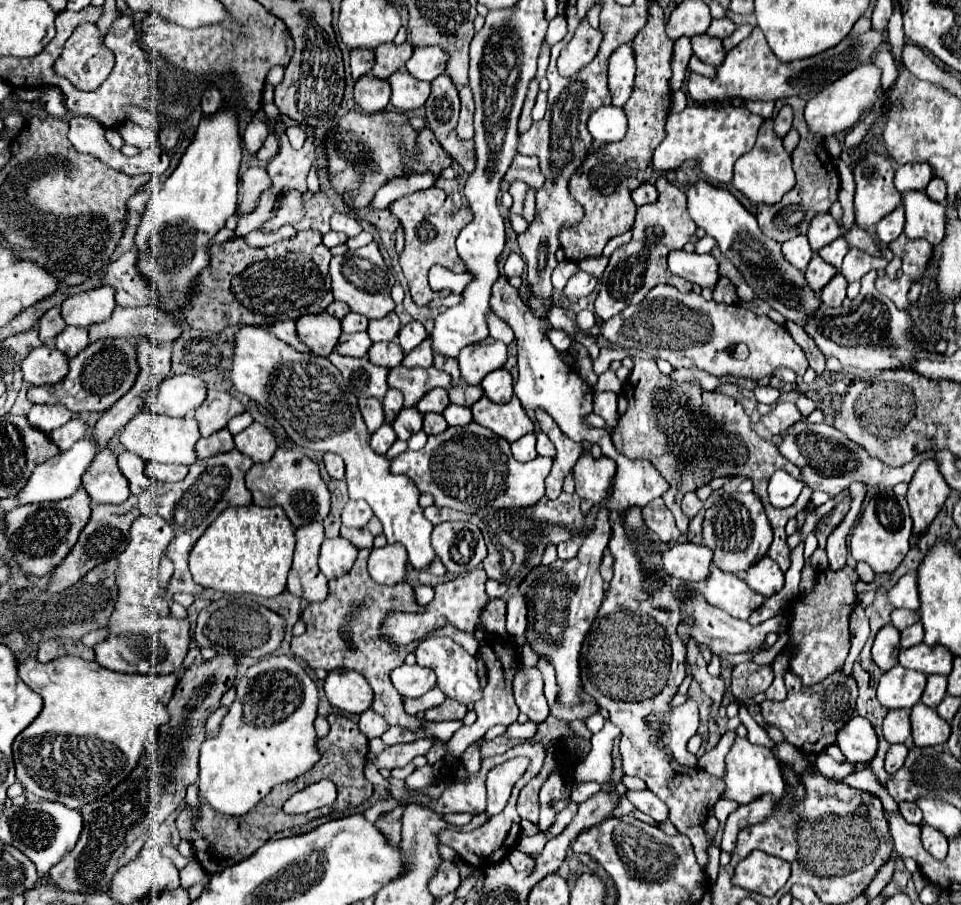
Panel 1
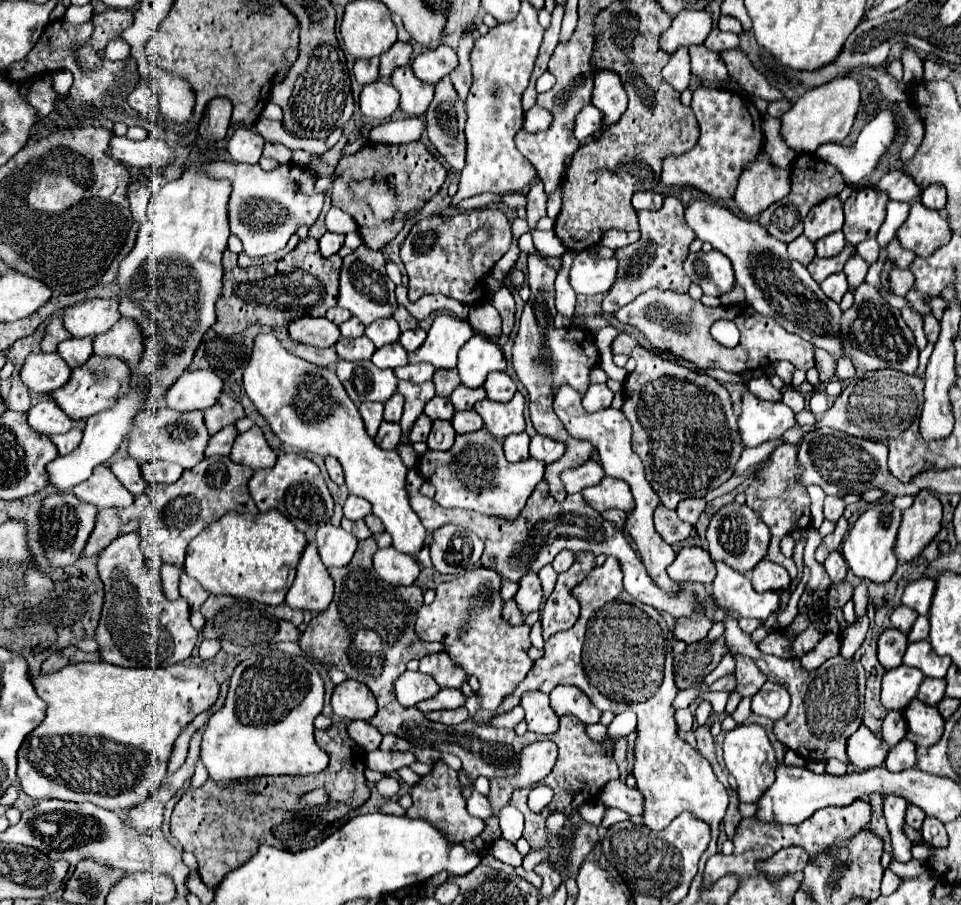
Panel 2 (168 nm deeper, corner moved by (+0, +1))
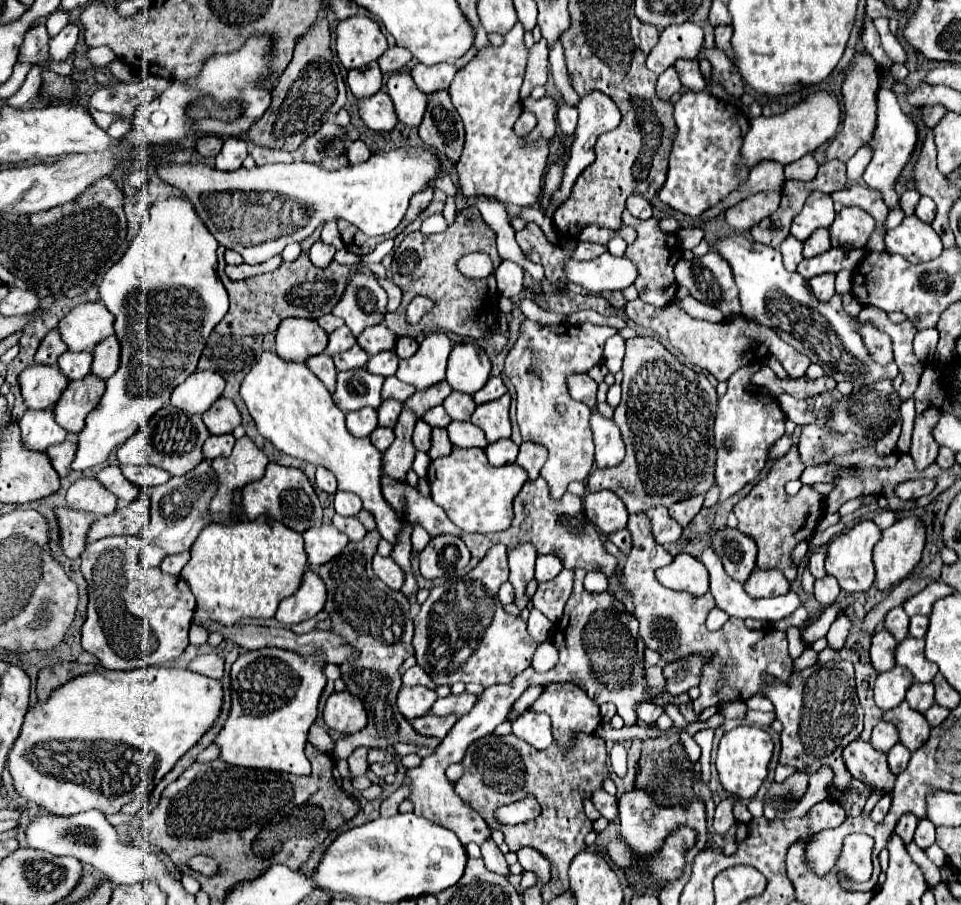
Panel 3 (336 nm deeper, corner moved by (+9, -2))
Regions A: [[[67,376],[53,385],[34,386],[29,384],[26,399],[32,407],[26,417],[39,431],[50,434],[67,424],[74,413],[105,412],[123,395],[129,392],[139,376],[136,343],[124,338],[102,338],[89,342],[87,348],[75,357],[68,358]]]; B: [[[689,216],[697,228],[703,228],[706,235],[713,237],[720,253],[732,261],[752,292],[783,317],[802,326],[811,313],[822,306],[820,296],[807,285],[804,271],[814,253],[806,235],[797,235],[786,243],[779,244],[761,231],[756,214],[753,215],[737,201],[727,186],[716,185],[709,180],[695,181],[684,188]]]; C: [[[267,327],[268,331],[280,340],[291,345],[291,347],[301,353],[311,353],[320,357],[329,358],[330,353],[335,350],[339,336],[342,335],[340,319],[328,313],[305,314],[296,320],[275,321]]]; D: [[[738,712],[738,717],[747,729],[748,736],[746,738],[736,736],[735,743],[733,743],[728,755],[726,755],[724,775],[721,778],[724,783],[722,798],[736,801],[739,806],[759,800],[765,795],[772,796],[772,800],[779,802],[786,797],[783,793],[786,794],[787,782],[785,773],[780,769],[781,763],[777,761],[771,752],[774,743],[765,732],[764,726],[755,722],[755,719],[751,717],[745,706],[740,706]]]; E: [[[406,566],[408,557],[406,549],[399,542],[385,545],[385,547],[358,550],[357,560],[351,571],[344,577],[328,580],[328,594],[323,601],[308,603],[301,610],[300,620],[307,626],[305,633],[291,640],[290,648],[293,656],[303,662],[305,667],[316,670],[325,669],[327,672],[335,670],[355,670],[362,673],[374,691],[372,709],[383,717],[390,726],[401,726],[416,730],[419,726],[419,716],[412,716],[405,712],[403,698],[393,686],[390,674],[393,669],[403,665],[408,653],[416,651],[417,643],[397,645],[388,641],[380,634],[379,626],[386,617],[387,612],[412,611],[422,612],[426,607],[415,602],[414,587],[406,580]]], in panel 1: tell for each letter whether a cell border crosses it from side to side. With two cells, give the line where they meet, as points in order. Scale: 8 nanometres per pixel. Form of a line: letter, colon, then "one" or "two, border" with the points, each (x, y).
A: two, border (32, 404), (59, 403), (66, 406), (73, 413)
B: two, border (782, 244), (782, 256), (790, 264), (803, 272)
C: two, border (296, 320), (296, 333), (310, 351)
D: two, border (747, 737), (752, 743), (763, 745), (771, 750)
E: two, border (372, 549), (367, 557), (366, 568), (376, 582), (389, 585), (405, 580)

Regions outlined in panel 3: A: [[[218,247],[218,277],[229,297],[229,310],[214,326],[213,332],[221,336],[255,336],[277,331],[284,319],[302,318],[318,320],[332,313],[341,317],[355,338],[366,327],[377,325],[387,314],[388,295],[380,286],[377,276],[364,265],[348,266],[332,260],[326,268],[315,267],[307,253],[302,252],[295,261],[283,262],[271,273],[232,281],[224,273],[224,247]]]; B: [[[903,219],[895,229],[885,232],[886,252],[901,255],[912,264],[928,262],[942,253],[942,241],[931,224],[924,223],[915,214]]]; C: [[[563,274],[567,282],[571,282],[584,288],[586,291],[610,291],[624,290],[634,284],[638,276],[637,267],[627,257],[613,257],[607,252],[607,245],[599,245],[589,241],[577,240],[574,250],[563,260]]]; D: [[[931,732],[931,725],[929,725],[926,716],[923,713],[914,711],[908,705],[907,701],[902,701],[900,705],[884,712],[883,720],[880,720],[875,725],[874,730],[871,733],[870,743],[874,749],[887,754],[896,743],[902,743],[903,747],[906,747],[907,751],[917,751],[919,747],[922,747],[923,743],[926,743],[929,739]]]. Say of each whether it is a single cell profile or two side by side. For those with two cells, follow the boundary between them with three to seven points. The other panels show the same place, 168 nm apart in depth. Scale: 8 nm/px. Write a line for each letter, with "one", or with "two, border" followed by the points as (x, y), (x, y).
A: two, border (356, 266), (349, 274), (342, 294), (331, 309), (331, 312)
B: one
C: two, border (606, 252), (604, 251), (594, 258), (586, 260), (580, 260), (570, 255)
D: two, border (883, 720), (887, 720), (895, 727), (899, 742)

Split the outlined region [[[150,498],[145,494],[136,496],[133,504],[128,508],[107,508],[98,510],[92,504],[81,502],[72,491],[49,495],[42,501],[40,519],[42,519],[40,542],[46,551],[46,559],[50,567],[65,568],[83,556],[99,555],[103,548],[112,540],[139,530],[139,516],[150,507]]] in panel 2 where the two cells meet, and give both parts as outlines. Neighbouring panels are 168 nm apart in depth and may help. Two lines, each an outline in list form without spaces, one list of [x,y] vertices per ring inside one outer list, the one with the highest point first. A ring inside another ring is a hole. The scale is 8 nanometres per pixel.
[[[57,491],[49,495],[43,499],[40,509],[40,519],[42,519],[40,542],[46,551],[46,559],[48,559],[50,567],[57,569],[70,566],[82,556],[100,510],[92,504],[81,502],[72,491]]]
[[[145,494],[136,496],[133,504],[128,508],[107,508],[100,510],[96,516],[93,532],[86,542],[83,556],[99,555],[103,548],[112,540],[139,530],[139,516],[150,507],[150,498]]]

